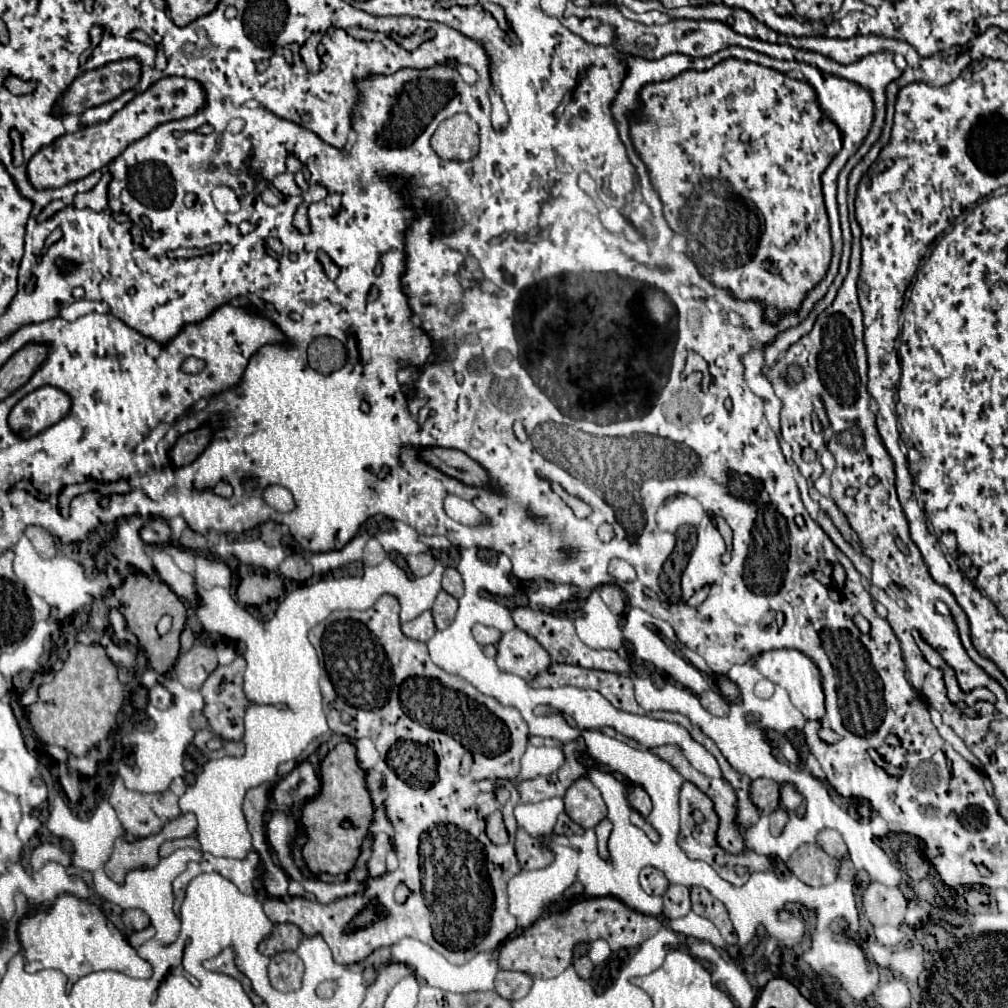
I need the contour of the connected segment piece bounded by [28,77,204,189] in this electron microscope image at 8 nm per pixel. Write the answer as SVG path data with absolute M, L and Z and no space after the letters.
M162 77L152 83L144 93L138 93L130 103L126 103L110 121L98 123L92 127L80 127L76 133L66 133L54 143L42 147L30 159L30 183L34 189L50 189L62 187L66 183L78 181L92 171L108 165L114 157L118 157L130 143L148 135L156 125L190 117L204 107L204 89L198 81L186 77Z

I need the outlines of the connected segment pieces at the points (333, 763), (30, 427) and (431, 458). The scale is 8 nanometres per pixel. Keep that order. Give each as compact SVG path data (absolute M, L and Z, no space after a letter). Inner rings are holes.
M338 743L328 755L326 759L320 763L320 777L322 777L322 791L318 797L314 797L312 801L306 803L304 807L304 817L302 817L302 825L304 825L304 833L308 835L308 843L302 849L302 855L306 859L306 865L312 873L330 873L330 875L338 875L338 873L350 873L356 865L356 859L360 855L360 845L364 841L364 837L368 835L368 827L374 819L374 805L370 799L370 793L366 789L366 773L362 771L362 767L358 765L356 759L356 745L352 743Z
M40 387L20 399L10 411L8 425L20 439L30 439L52 427L70 411L70 397L58 387Z
M434 447L434 449L424 449L420 453L420 457L426 463L430 463L432 467L440 469L442 473L446 473L450 477L460 479L466 485L474 485L474 487L486 487L488 485L486 471L462 451Z

